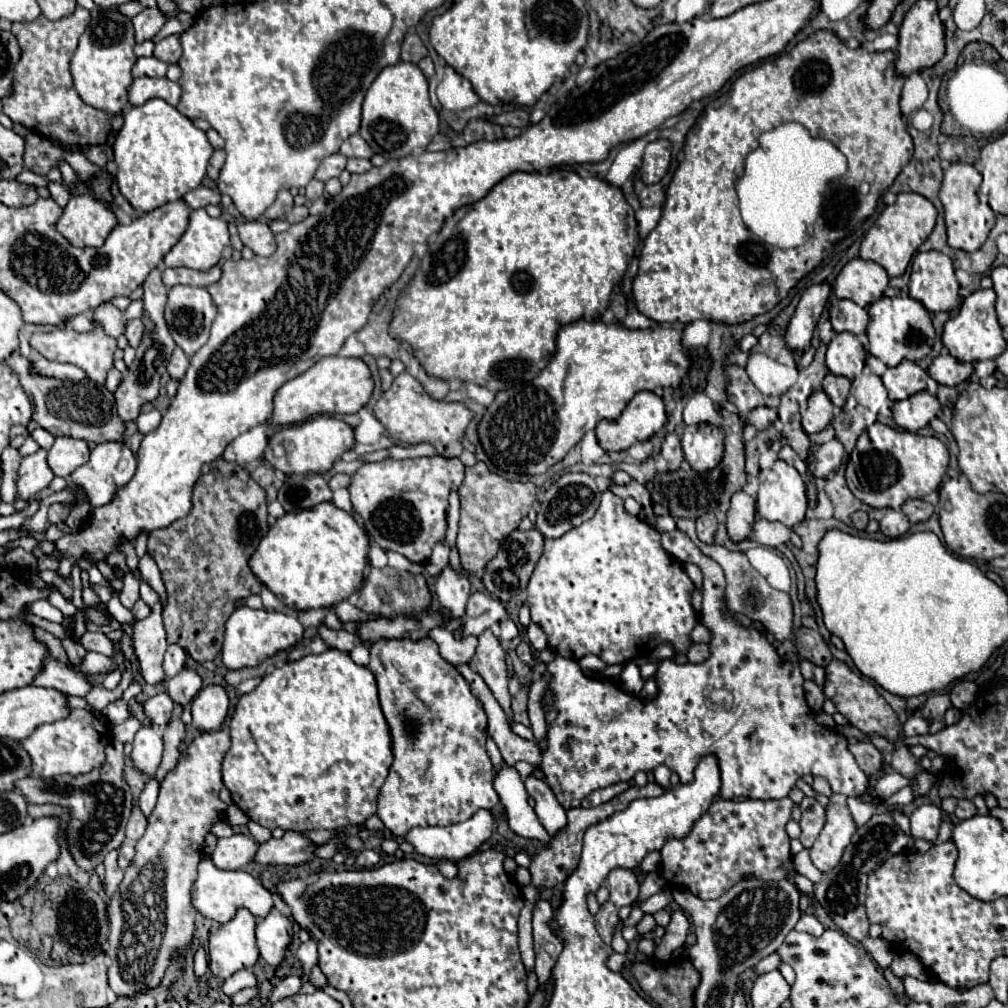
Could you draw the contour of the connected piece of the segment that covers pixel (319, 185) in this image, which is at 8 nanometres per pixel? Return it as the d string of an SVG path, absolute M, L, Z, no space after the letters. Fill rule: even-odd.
M312 179L308 185L306 185L306 197L310 201L316 201L318 197L322 197L322 191L324 191L324 183L318 181L318 179Z

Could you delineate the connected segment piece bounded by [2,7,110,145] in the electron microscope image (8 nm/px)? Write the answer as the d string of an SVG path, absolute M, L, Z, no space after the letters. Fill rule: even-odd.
M84 7L64 19L48 21L38 17L32 23L12 23L12 33L18 39L22 57L14 69L14 93L2 99L6 113L14 123L26 125L30 131L60 141L64 145L104 145L110 133L110 115L84 103L72 83L70 57L80 35L90 23L90 13Z

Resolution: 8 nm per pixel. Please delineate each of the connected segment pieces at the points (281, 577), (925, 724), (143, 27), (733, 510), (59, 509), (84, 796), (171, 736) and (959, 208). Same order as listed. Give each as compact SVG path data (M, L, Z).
M330 501L278 517L250 557L252 573L294 611L332 607L348 599L362 585L366 563L368 539L364 531L350 513Z
M914 713L914 715L904 723L904 733L906 733L906 735L928 733L928 729L930 729L930 721L924 721L924 717L920 717L918 713Z
M158 7L154 9L144 9L140 15L132 17L132 25L136 29L136 43L144 43L148 39L152 39L160 27L166 23L168 15L162 13Z
M746 491L734 493L728 509L728 535L732 541L742 541L750 537L754 525L754 513L756 513L756 501Z
M54 503L54 505L50 505L50 509L48 509L48 521L50 521L50 523L62 523L62 521L66 521L68 513L70 513L70 507L60 505L60 503Z
M112 743L106 749L106 763L86 775L70 777L60 775L54 779L26 777L16 783L16 789L24 793L28 803L58 803L70 809L72 821L68 827L68 845L82 869L94 869L100 865L112 849L124 843L124 829L132 813L132 789L124 781L124 753L122 743Z
M176 703L174 705L174 717L170 719L166 731L164 731L164 757L162 757L162 763L158 767L158 781L164 779L164 775L174 769L176 761L178 761L178 749L180 749L180 743L184 739L184 723L180 721L180 715L184 711L184 705Z
M952 163L944 171L944 181L940 187L940 201L944 205L946 215L946 229L948 229L948 245L962 251L978 251L982 243L986 241L990 229L994 227L996 215L990 211L990 207L982 207L978 201L978 187L982 183L982 175L976 171L970 163Z

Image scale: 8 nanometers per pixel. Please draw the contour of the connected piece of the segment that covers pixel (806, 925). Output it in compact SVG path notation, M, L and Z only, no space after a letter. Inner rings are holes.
M802 913L800 921L796 923L796 931L804 931L804 933L812 933L814 937L820 937L820 933L824 933L824 927L814 915Z

